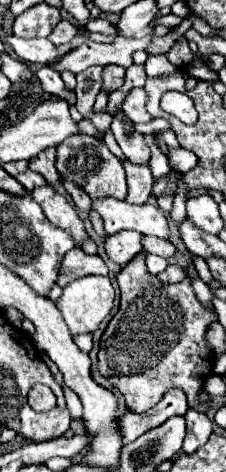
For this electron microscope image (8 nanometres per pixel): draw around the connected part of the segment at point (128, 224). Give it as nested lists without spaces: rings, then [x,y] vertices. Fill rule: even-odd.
[[[103,198],[93,202],[93,210],[97,210],[105,222],[105,234],[117,234],[121,230],[135,230],[139,234],[149,234],[167,240],[169,224],[165,214],[153,204],[127,204],[125,200]]]

